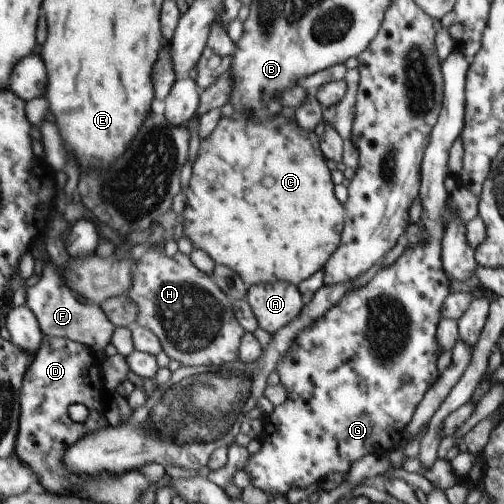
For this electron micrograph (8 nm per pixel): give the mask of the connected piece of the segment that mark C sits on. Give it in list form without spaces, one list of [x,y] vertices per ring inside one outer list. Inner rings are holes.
[[[277,114],[264,123],[257,123],[241,115],[239,118],[220,118],[211,134],[200,140],[197,159],[188,168],[185,180],[186,186],[183,193],[186,195],[186,199],[184,209],[179,216],[182,233],[189,237],[194,248],[205,251],[215,264],[233,269],[247,288],[251,285],[275,281],[285,281],[297,286],[301,280],[305,280],[311,274],[315,274],[317,270],[323,269],[328,258],[336,252],[336,248],[340,244],[340,234],[343,232],[347,211],[343,210],[344,206],[341,206],[333,196],[333,184],[329,178],[329,170],[323,162],[320,148],[317,148],[317,138],[314,133],[303,130],[294,120],[284,117],[282,114]]]

